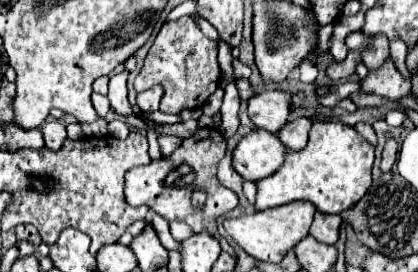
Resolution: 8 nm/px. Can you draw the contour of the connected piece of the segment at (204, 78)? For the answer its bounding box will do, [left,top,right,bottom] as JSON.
[135,16,221,114]

